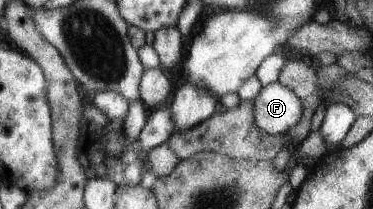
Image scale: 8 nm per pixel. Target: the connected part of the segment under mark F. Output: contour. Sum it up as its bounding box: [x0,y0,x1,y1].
[252,80,303,135]

